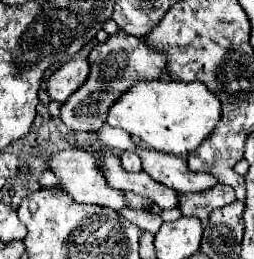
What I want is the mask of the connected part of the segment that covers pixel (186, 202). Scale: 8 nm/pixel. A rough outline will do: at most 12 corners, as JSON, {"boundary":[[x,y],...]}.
{"boundary":[[233,188],[179,194],[183,216],[209,220],[213,210],[235,200]]}

